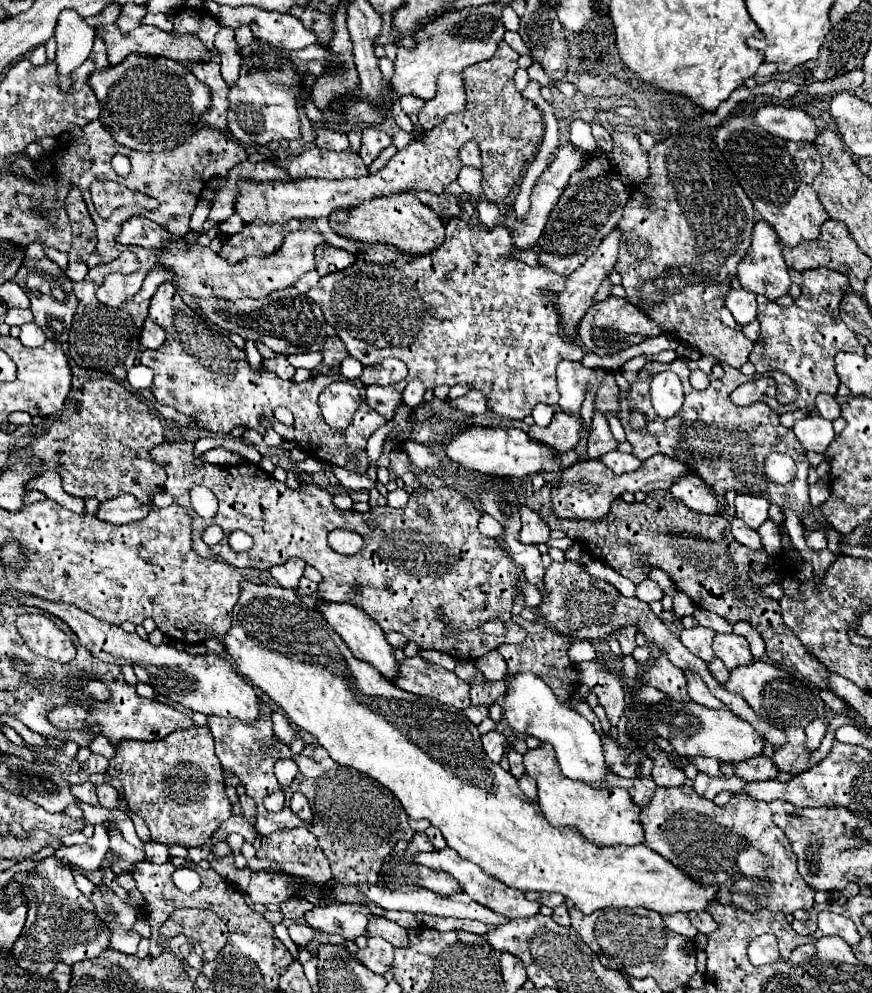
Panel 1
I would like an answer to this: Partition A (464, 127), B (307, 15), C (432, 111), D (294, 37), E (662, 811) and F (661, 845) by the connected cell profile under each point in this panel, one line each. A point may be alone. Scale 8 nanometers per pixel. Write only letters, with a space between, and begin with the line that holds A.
A
B
C
D
E F

